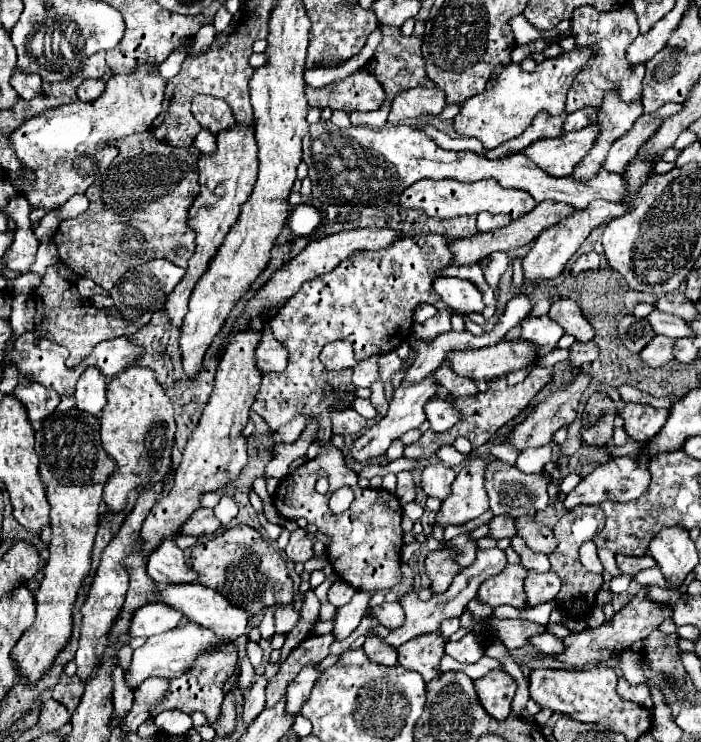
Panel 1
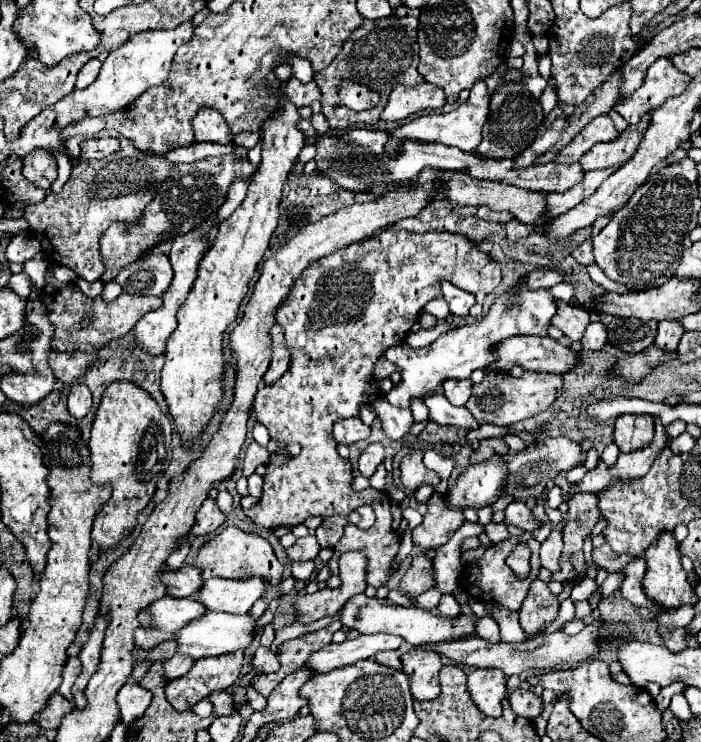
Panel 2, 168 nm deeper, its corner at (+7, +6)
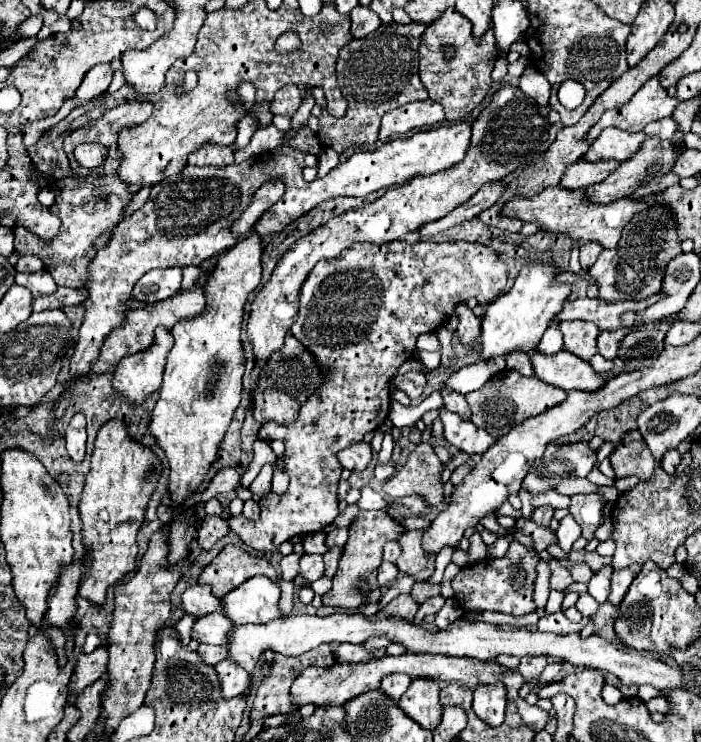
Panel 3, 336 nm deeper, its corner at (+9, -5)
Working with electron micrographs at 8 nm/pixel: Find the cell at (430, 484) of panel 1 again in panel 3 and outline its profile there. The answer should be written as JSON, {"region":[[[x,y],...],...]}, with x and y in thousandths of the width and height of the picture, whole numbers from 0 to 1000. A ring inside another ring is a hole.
{"region":[[[598,597],[586,611],[581,624],[546,651],[546,662],[558,670],[583,670],[598,667],[612,681],[626,681],[632,673],[632,656],[626,637],[632,624],[618,611],[612,597]]]}

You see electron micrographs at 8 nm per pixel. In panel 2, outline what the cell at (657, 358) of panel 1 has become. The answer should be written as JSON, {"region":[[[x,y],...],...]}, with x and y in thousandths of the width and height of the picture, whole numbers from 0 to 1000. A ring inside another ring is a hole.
{"region":[[[943,431],[932,464],[949,474],[960,474],[969,464],[971,450],[974,450],[974,442],[969,442],[966,431]]]}

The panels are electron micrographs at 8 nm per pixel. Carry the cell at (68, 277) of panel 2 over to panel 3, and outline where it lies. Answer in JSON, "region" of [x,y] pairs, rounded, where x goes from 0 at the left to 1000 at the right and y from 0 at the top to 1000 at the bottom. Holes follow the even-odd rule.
{"region":[[[58,365],[58,368],[24,368],[21,381],[39,387],[50,400],[73,398],[73,395],[81,392],[81,384],[78,384],[76,373],[67,365]]]}

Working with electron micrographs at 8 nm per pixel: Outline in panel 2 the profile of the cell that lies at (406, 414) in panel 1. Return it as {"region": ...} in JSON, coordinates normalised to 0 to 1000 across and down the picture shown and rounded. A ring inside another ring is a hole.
{"region":[[[752,388],[743,391],[740,399],[729,399],[720,394],[715,402],[706,404],[706,410],[698,415],[698,420],[689,426],[689,431],[678,431],[672,437],[655,439],[632,453],[626,453],[618,464],[606,469],[586,469],[581,461],[569,466],[558,466],[549,474],[549,482],[569,493],[572,515],[552,531],[552,539],[561,547],[583,550],[589,536],[606,536],[609,531],[621,528],[626,518],[632,518],[638,509],[669,509],[675,499],[692,496],[700,491],[703,477],[698,474],[712,458],[720,458],[726,453],[738,450],[760,450],[760,453],[780,453],[780,445],[786,439],[786,429],[792,423],[792,402],[780,391],[755,394]]]}

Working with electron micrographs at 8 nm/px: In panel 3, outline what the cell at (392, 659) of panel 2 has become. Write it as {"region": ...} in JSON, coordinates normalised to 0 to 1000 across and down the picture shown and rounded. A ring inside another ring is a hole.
{"region":[[[555,910],[546,915],[544,920],[544,931],[558,939],[561,945],[569,945],[572,937],[581,931],[581,926],[586,923],[586,915],[583,910]]]}

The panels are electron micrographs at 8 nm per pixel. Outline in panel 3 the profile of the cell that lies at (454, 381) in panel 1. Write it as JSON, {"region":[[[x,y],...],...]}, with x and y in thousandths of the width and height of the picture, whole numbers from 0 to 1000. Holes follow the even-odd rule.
{"region":[[[632,524],[632,543],[635,543],[635,549],[641,554],[652,557],[655,562],[672,565],[672,551],[669,551],[669,546],[666,546],[666,540],[663,540],[663,535],[658,530],[652,530],[646,524]]]}

